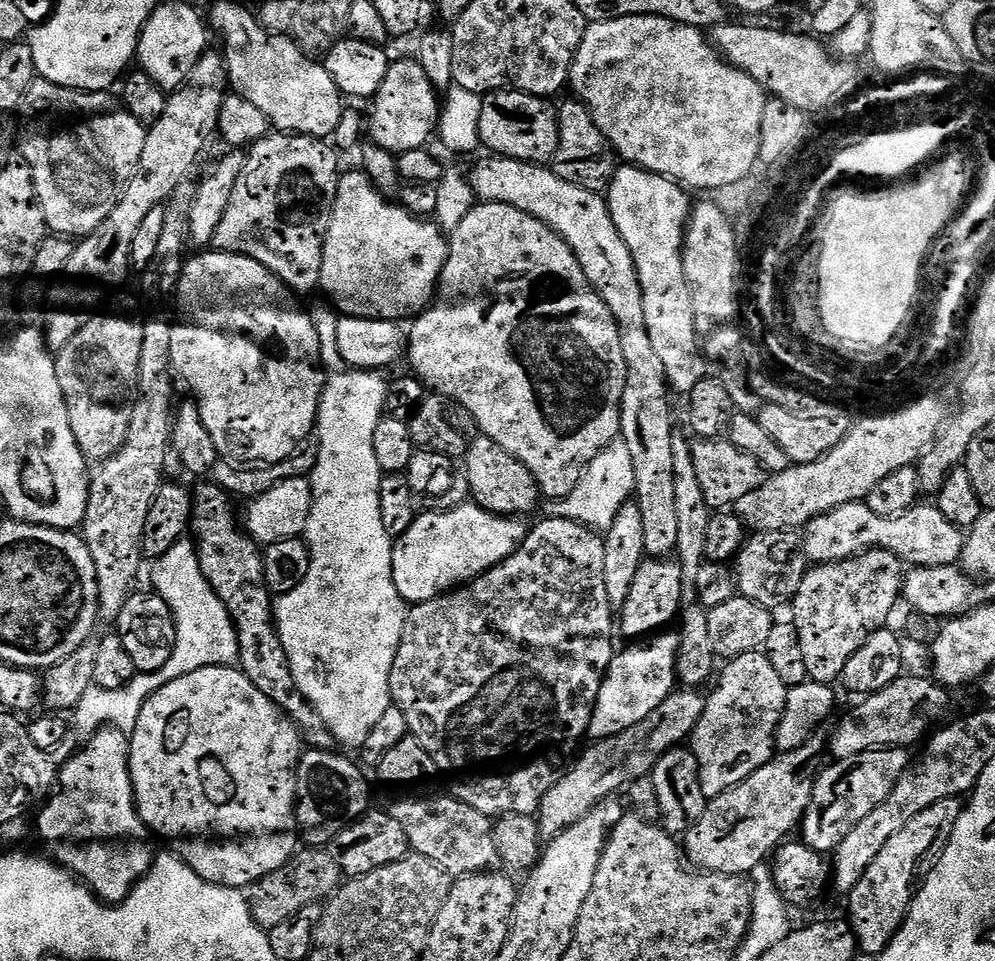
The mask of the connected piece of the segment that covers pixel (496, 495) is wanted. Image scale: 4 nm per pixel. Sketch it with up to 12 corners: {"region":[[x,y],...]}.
{"region":[[480,436],[462,458],[471,503],[523,517],[541,503],[528,470]]}

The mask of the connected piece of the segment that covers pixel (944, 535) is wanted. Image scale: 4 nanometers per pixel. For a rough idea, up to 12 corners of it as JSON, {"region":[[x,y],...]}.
{"region":[[866,502],[804,525],[804,554],[833,564],[885,548],[905,565],[956,564],[965,533],[935,503],[880,517]]}

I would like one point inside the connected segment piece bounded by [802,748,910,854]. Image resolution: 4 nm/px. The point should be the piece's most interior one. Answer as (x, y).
(843, 794)

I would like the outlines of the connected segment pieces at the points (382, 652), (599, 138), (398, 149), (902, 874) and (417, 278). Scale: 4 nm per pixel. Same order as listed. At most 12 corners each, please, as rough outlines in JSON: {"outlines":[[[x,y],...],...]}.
{"outlines":[[[324,381],[308,573],[275,597],[337,741],[393,707],[406,605],[374,429],[389,381]],[[579,100],[559,105],[550,167],[603,193],[618,167],[612,143]],[[414,58],[393,59],[371,97],[371,143],[423,148],[442,100]],[[955,796],[910,818],[864,880],[888,900],[858,897],[853,921],[895,930],[960,817]],[[345,171],[320,288],[345,316],[433,303],[448,240]]]}

